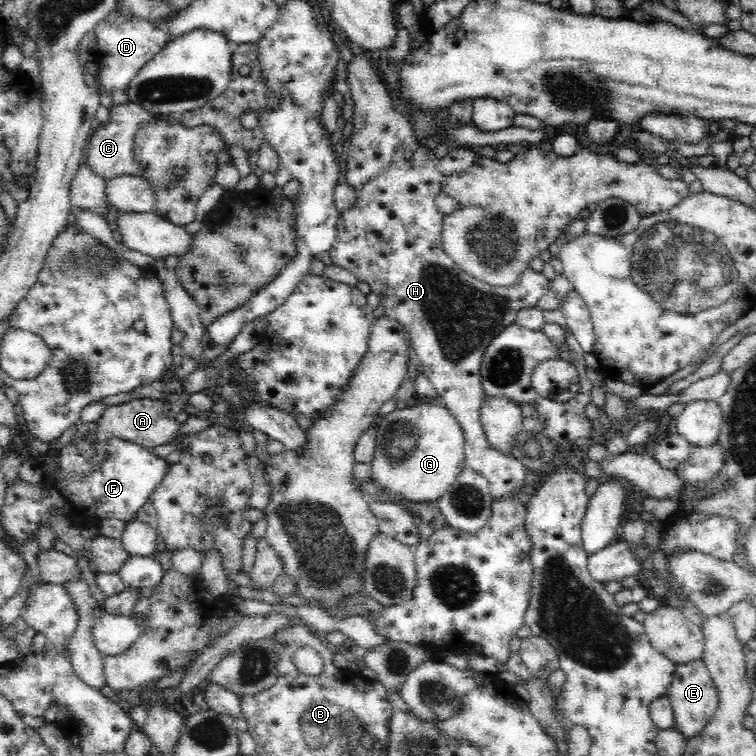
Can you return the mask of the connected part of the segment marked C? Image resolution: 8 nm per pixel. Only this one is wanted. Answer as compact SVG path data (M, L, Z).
M129 101L124 102L124 104L112 104L107 109L109 110L108 118L103 123L95 124L87 139L87 152L84 164L106 181L114 176L140 177L142 166L134 161L133 134L142 123L148 119L156 118L156 115Z

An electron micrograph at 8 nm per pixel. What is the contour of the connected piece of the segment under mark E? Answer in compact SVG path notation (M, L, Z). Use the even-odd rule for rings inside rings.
M702 659L690 661L688 664L678 664L666 695L673 708L673 728L687 739L700 734L715 715L718 691Z

